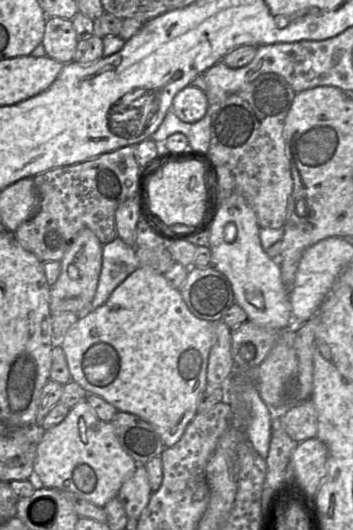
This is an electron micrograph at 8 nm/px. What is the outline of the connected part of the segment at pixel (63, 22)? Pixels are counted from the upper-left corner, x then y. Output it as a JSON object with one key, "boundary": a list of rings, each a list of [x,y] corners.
{"boundary":[[[47,17],[42,44],[46,55],[63,64],[73,61],[79,39],[71,19]]]}

